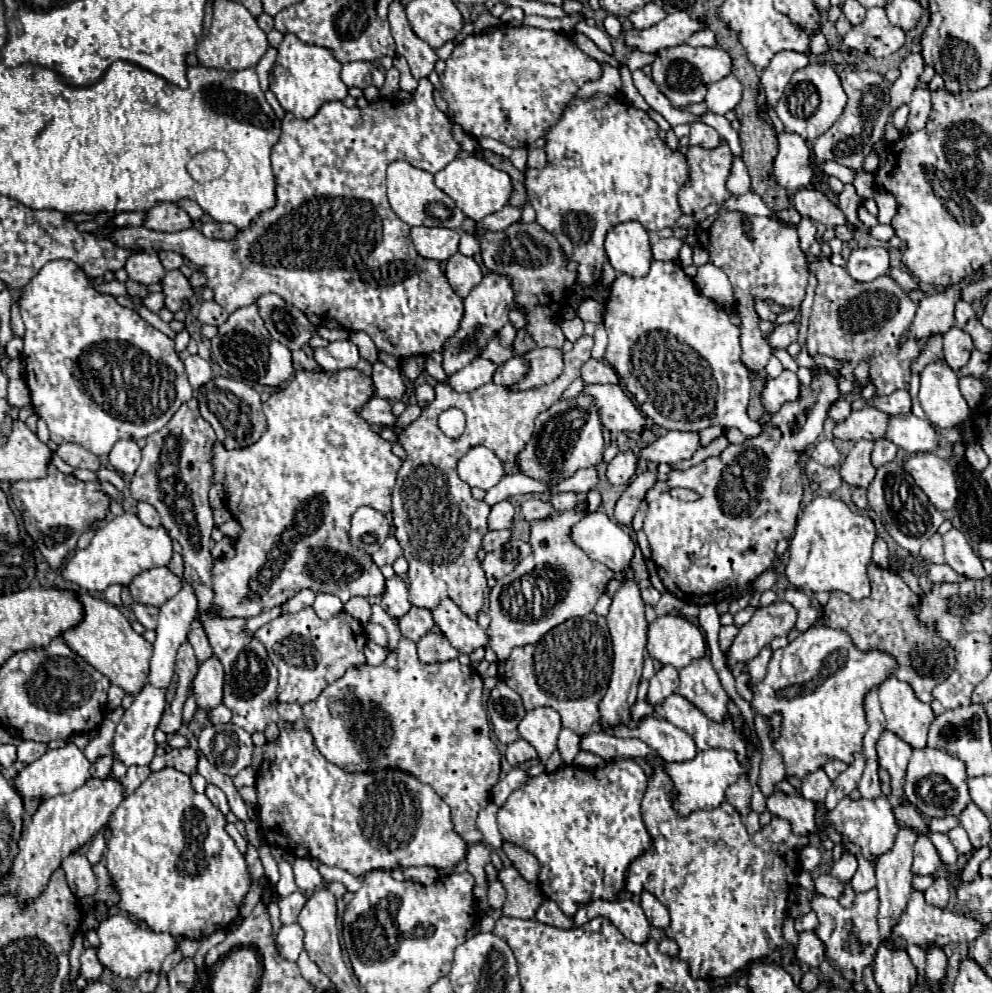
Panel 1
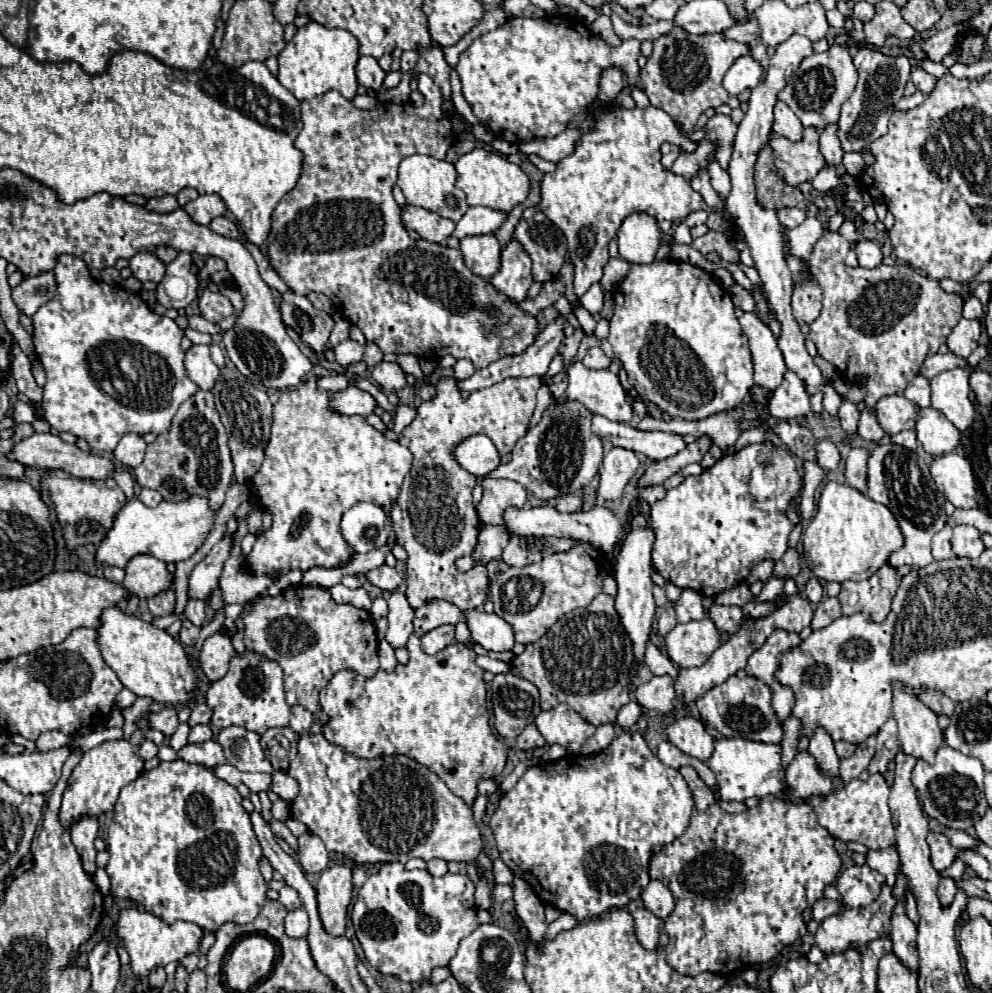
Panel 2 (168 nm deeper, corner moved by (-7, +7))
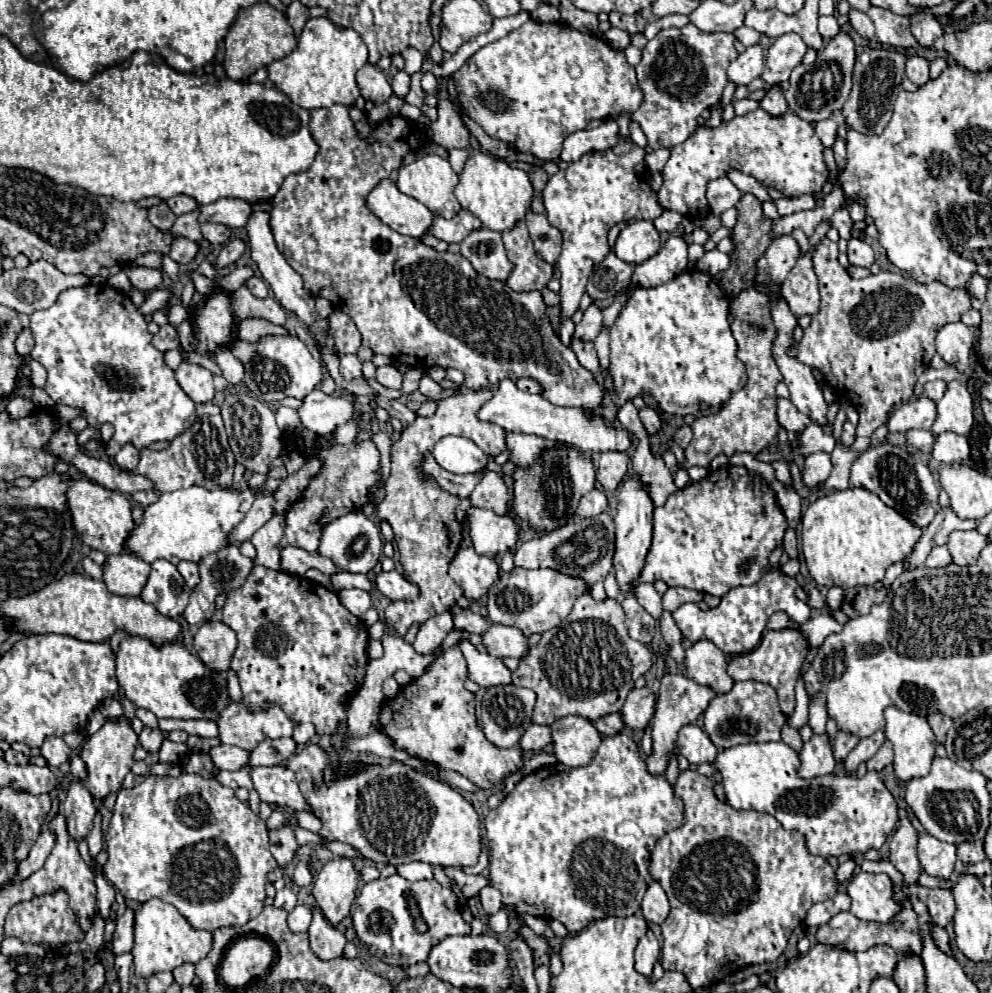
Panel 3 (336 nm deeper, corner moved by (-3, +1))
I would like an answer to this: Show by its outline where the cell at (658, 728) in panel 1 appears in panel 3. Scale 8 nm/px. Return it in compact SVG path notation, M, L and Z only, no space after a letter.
M687 724L679 730L679 738L677 738L677 748L679 754L683 754L691 764L699 766L703 762L713 764L715 756L717 756L717 748L715 744L709 740L709 736L695 724Z

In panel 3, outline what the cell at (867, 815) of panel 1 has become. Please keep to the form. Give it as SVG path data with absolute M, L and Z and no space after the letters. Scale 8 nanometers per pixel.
M765 742L765 744L739 744L731 746L727 750L719 750L715 758L715 768L719 770L723 778L725 798L735 810L759 810L775 816L779 824L787 830L799 830L807 838L807 848L811 854L819 856L841 856L841 854L865 854L871 848L881 848L889 834L895 830L897 824L897 802L885 788L879 774L867 772L863 778L857 778L853 774L835 776L827 774L821 778L803 780L797 776L799 768L799 756L795 750L791 750L785 742Z

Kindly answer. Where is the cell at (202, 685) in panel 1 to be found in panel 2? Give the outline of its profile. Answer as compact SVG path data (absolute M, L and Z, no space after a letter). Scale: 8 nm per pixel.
M215 632L203 642L199 660L207 678L215 682L227 674L233 656L235 656L235 648L231 644L231 636L225 632Z

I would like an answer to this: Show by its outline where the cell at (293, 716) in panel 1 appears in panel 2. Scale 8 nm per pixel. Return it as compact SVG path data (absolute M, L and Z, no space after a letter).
M293 706L291 708L291 722L289 722L289 726L297 734L307 732L311 728L311 724L313 724L313 714L311 712L307 712L303 706Z

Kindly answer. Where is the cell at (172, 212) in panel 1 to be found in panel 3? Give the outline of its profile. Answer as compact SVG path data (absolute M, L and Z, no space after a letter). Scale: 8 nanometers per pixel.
M221 198L211 204L199 206L199 222L201 224L203 222L217 222L217 224L225 224L229 228L243 228L253 210L271 210L271 204L251 206L243 200Z

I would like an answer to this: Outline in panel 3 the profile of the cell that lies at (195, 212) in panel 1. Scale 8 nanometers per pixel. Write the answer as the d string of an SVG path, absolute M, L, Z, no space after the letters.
M179 194L179 196L173 196L167 200L169 208L181 216L181 214L187 214L187 212L193 212L197 208L197 202L191 198L191 196L185 196L185 194Z

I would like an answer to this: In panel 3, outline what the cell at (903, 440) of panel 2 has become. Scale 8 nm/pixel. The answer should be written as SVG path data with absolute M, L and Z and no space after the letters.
M909 430L905 436L905 448L909 454L929 454L933 448L933 432L929 430Z

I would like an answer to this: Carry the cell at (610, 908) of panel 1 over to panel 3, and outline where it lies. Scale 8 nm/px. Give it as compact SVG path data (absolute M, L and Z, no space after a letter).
M647 930L647 934L639 940L637 950L635 950L635 970L645 976L651 976L651 970L653 970L653 964L655 964L659 952L661 952L661 946L659 946L655 934L651 930Z

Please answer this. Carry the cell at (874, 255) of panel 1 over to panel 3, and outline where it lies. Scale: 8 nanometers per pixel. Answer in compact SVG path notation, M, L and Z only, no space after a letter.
M851 238L851 240L849 240L847 256L849 256L849 264L853 264L853 266L871 268L871 264L875 262L873 248L871 248L869 244L865 244L863 240L857 240L857 238Z

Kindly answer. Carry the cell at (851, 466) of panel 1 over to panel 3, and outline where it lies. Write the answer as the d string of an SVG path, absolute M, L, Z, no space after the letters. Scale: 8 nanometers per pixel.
M827 238L819 242L813 254L813 266L819 278L821 308L811 318L811 324L797 346L797 358L807 366L819 368L825 382L835 390L835 396L839 400L851 402L857 408L857 436L869 438L879 426L887 422L887 412L891 410L891 406L901 404L913 396L919 374L929 368L929 362L935 354L935 334L941 326L959 322L961 314L971 308L971 296L963 288L947 288L937 280L931 284L919 284L909 276L905 280L903 274L885 270L881 270L879 274L871 274L865 280L853 280L837 262L837 254L837 244Z

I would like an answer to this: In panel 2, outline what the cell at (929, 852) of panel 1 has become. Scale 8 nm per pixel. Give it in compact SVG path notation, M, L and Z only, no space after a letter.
M929 832L927 844L931 848L931 862L937 872L949 868L953 864L953 860L957 858L957 848L953 848L949 838L941 832Z

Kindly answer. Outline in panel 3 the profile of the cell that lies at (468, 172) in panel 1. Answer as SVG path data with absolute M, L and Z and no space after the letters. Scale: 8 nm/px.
M475 152L469 156L469 160L463 166L463 172L459 174L455 196L461 208L471 210L483 222L485 228L503 232L513 228L517 220L525 218L525 212L533 198L533 188L523 170L511 168L501 158L495 158L491 154Z

